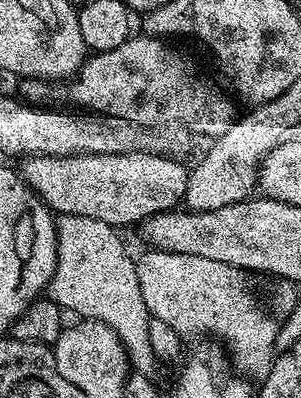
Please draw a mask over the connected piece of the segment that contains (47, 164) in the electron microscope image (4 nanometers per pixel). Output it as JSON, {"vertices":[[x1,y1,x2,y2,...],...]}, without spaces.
{"vertices":[[158,152,130,154,75,154,74,156,25,157,22,177,35,194,57,215,90,216,106,224,135,227,150,216,175,210,184,201,187,165]]}

